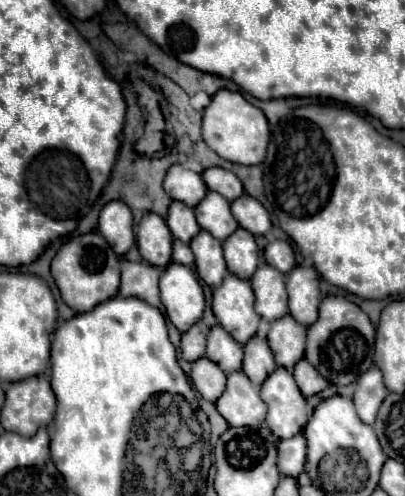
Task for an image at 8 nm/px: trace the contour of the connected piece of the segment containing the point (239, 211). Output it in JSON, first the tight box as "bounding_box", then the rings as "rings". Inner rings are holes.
{"bounding_box":[232,195,272,237],"rings":[[[242,195],[236,201],[232,201],[232,215],[240,223],[240,227],[250,231],[254,237],[266,235],[272,227],[268,211],[262,207],[260,201],[256,201],[250,195]]]}

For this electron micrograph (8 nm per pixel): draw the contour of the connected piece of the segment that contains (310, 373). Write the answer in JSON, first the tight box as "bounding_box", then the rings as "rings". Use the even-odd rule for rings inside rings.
{"bounding_box":[294,359,328,397],"rings":[[[300,359],[296,363],[294,379],[296,379],[302,395],[306,395],[306,397],[312,397],[312,395],[316,395],[316,393],[320,393],[320,391],[324,391],[328,387],[328,381],[322,375],[318,375],[314,365],[308,363],[306,359]]]}

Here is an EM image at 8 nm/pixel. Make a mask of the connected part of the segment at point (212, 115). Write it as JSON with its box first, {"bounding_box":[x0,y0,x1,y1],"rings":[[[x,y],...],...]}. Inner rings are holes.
{"bounding_box":[202,89,270,165],"rings":[[[220,89],[210,105],[204,109],[202,137],[212,151],[216,151],[222,159],[240,165],[260,165],[266,157],[266,147],[270,141],[270,129],[266,115],[250,105],[240,93],[232,93],[228,89]]]}

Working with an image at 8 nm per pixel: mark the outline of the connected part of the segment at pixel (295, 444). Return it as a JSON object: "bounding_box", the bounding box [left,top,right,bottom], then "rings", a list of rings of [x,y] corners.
{"bounding_box":[278,435,306,477],"rings":[[[294,435],[280,441],[278,445],[278,469],[282,475],[298,477],[306,463],[306,439],[304,435]]]}

